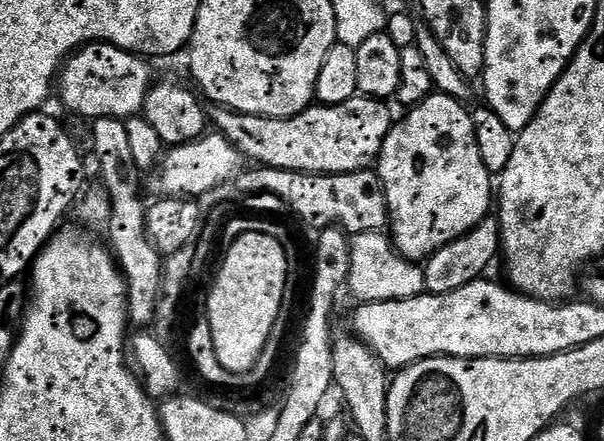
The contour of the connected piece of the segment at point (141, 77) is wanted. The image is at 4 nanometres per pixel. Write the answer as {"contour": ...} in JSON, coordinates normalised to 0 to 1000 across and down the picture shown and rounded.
{"contour":[[[144,98],[108,136],[98,163],[101,234],[114,252],[129,252],[142,274],[205,270],[232,263],[240,222],[257,186],[248,136],[182,98]]]}

